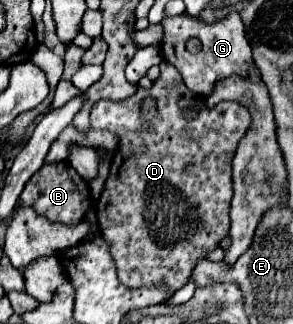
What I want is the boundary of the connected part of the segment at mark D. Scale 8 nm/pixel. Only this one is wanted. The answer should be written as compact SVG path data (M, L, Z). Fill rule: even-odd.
M160 62L160 78L150 88L138 86L132 98L120 102L96 102L90 112L90 122L92 128L106 128L120 138L112 158L112 170L120 170L116 176L106 180L96 202L100 236L106 240L112 260L116 262L118 280L126 288L164 286L170 292L182 288L188 282L196 262L204 260L208 252L216 250L230 232L230 200L234 194L232 158L240 138L248 130L248 110L236 102L220 102L210 108L204 98L196 98L196 94L184 86L180 72L172 64ZM148 97L158 100L158 114L150 124L145 125L141 118L141 102ZM188 106L200 106L194 118L184 114L184 108L188 110ZM132 154L134 164L122 164L126 158L132 158ZM188 166L194 166L192 174L186 172Z

